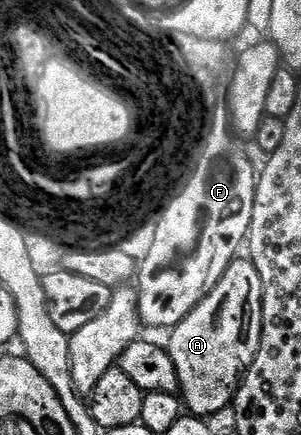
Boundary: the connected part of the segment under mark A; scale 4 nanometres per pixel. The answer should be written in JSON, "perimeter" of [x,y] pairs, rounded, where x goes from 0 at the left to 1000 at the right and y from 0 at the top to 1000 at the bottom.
{"perimeter":[[[784,591],[741,618],[741,632],[721,641],[664,694],[641,706],[598,743],[565,761],[568,795],[561,811],[595,867],[601,924],[638,954],[691,956],[728,952],[771,931],[781,899],[821,857],[834,832],[854,818],[867,772],[874,770],[874,655],[854,616],[817,591]]]}

